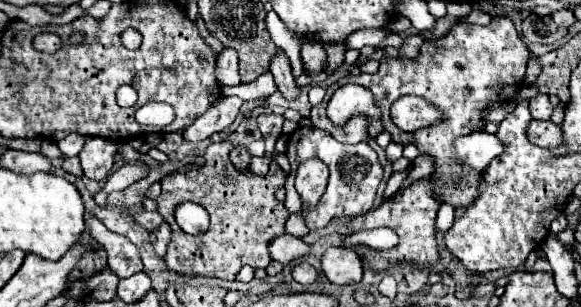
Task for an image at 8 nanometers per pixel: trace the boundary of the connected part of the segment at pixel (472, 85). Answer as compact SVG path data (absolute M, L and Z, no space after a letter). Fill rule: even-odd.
M494 16L488 26L474 26L474 24L458 24L446 36L438 40L424 40L420 46L420 54L416 58L382 58L380 72L376 74L358 74L346 76L336 84L328 86L326 98L322 104L312 108L310 120L316 128L322 126L324 104L328 102L328 94L332 94L342 84L358 84L368 88L374 94L374 100L382 112L382 126L384 132L390 132L392 142L398 144L416 144L420 154L432 156L434 172L434 196L438 202L446 202L454 208L470 206L478 198L478 188L482 182L482 172L474 172L472 168L464 168L462 162L454 154L454 140L464 134L472 134L484 130L484 110L494 102L510 102L516 98L520 86L524 84L524 72L530 52L522 38L518 36L514 22L506 16ZM400 94L416 94L426 98L428 102L440 106L446 114L446 120L440 126L430 126L424 130L416 130L414 134L402 132L390 120L390 104Z

